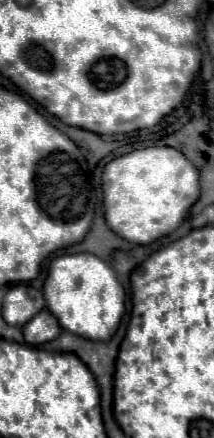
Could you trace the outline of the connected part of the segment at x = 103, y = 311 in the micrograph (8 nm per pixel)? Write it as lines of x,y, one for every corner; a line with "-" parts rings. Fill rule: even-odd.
91,253
55,257
49,263
43,295
49,313
57,317
63,329
89,341
109,341
125,315
125,291
115,271

